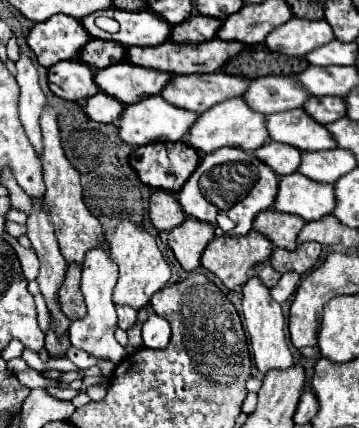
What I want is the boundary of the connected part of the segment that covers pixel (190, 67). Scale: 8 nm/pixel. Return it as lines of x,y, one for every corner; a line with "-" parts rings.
213,39
213,41
205,41
201,45
181,45
181,43
173,43
173,41
165,41
163,45
157,47
129,47
127,49
127,61
133,65
143,65
149,69
161,69
161,71
169,71
175,75
191,75
191,73
215,73
221,71
221,65
225,65
225,61
229,61
229,57
237,57
237,51
245,51
249,49
243,43
235,43
235,41
221,41
221,39

